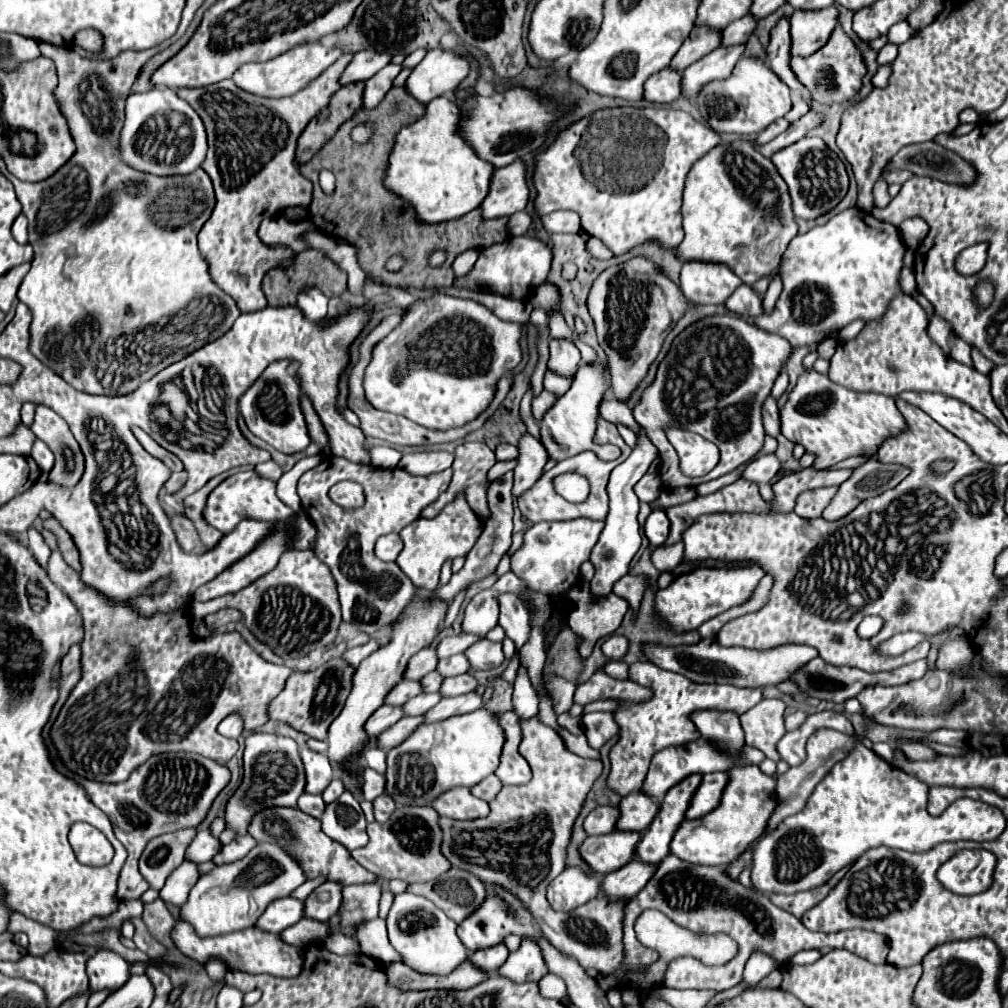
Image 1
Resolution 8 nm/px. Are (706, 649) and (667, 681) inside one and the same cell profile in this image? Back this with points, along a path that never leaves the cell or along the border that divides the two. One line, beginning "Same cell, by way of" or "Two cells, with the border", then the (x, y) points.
Two cells, with the border (649, 662), (666, 671), (679, 673), (696, 683), (730, 684), (741, 688), (759, 687), (765, 689)

